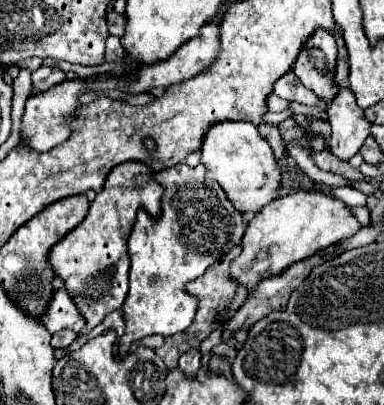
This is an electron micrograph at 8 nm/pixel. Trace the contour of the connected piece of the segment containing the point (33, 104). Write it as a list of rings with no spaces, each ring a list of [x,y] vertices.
[[[96,75],[96,77],[88,77],[88,79],[66,79],[66,81],[50,87],[50,91],[28,97],[26,109],[22,115],[22,125],[20,125],[20,143],[38,153],[50,151],[58,143],[64,143],[74,129],[74,127],[70,127],[70,123],[74,123],[74,119],[76,119],[80,95],[86,91],[92,91],[94,81],[106,81],[106,79],[108,79],[108,75]]]

